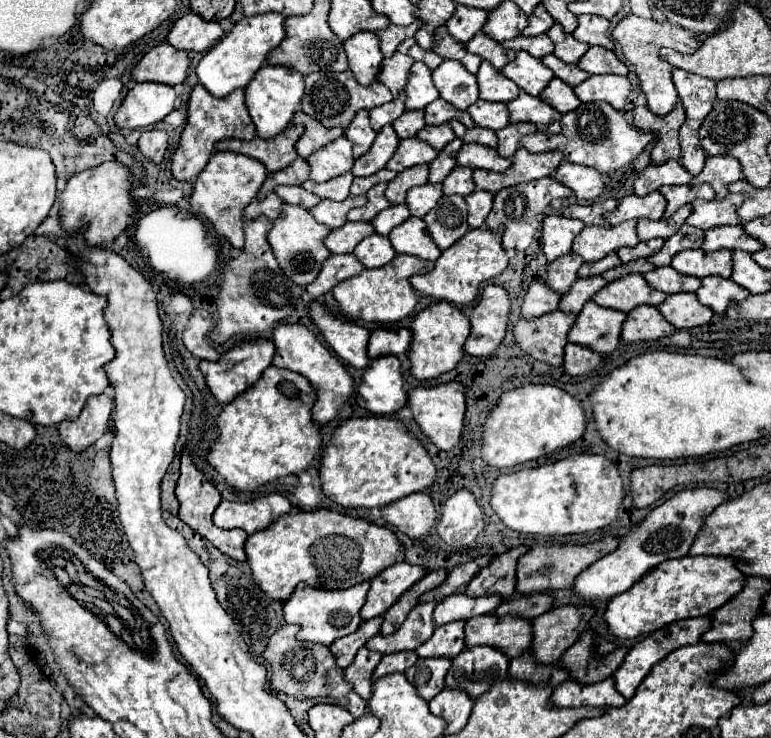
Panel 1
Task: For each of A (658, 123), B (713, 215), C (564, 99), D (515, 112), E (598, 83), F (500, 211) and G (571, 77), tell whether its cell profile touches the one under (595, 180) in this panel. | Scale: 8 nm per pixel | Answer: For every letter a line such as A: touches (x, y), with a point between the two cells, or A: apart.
A: apart
B: apart
C: apart
D: apart
E: apart
F: touches (562, 183)
G: apart

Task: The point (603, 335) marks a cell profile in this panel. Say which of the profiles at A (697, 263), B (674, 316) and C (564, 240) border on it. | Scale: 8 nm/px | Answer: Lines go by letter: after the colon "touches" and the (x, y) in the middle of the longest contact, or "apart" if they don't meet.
A: apart
B: apart
C: apart

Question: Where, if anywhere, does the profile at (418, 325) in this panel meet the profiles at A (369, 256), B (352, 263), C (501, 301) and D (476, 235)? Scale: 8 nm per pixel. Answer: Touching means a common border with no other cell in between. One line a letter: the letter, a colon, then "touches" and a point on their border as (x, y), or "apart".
A: apart
B: apart
C: touches (468, 334)
D: touches (448, 302)

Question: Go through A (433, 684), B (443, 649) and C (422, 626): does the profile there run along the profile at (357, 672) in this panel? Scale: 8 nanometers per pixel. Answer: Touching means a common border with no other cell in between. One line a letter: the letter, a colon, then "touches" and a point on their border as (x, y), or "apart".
A: apart
B: apart
C: touches (374, 650)

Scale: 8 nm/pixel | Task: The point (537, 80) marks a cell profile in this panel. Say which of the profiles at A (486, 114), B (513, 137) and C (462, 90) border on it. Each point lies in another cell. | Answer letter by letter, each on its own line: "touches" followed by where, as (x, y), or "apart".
A: apart
B: apart
C: apart

